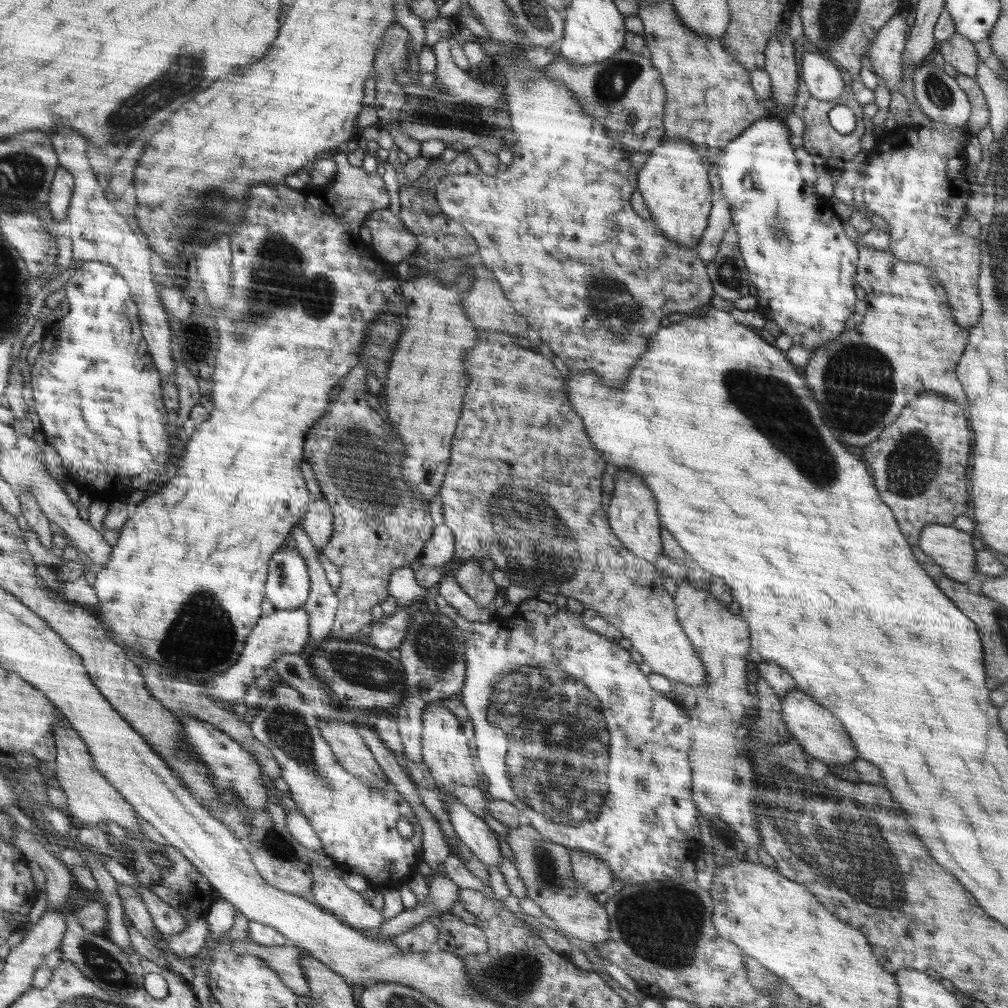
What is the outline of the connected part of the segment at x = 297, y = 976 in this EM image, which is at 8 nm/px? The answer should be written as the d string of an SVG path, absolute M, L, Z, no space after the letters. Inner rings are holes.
M231 941L232 950L237 955L251 954L260 957L267 965L272 967L276 972L276 976L295 991L296 994L301 994L303 997L309 997L310 987L304 972L302 972L301 952L299 947L292 944L278 945L275 947L264 946L254 941Z

